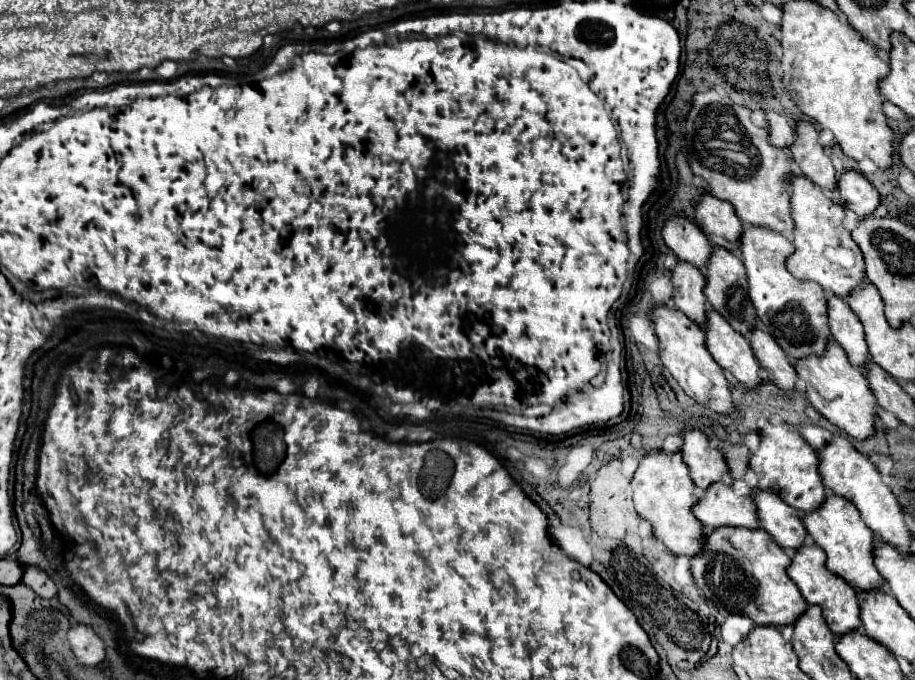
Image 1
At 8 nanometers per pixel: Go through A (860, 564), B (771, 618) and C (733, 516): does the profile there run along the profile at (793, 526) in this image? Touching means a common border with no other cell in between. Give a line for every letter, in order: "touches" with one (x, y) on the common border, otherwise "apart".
A: touches (804, 526)
B: touches (773, 539)
C: touches (755, 510)

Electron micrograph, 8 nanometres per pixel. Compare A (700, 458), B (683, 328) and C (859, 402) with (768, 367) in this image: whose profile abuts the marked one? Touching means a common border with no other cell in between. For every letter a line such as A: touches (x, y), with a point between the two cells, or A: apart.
A: apart
B: apart
C: touches (796, 373)

